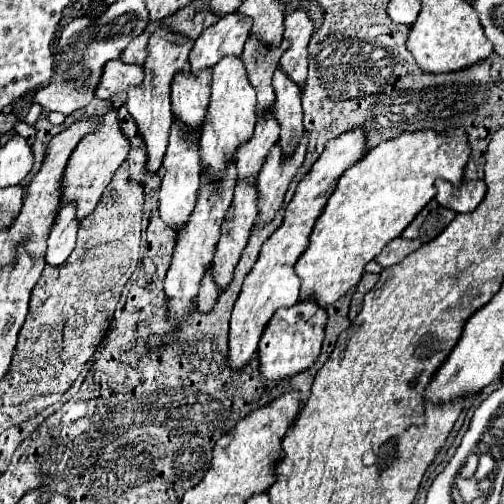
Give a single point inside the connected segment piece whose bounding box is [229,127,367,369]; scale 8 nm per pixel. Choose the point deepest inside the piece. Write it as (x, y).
(272, 283)

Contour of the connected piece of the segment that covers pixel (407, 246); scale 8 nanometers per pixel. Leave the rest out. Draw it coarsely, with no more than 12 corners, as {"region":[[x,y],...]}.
{"region":[[397,237],[375,257],[379,265],[403,261],[421,247],[419,241]]}

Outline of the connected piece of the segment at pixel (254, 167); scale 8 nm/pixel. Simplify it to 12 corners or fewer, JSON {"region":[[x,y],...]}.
{"region":[[273,111],[235,155],[237,179],[257,177],[279,141]]}

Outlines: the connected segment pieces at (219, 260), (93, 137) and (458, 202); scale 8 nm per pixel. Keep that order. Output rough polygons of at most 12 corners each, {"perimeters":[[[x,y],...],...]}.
{"perimeters":[[[255,179],[237,183],[213,259],[219,291],[249,241],[255,215]],[[117,111],[81,139],[63,173],[61,203],[83,221],[127,159]],[[483,181],[437,183],[437,203],[471,213],[485,197]]]}

